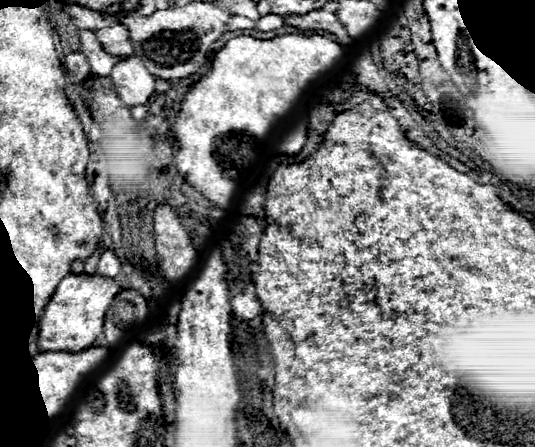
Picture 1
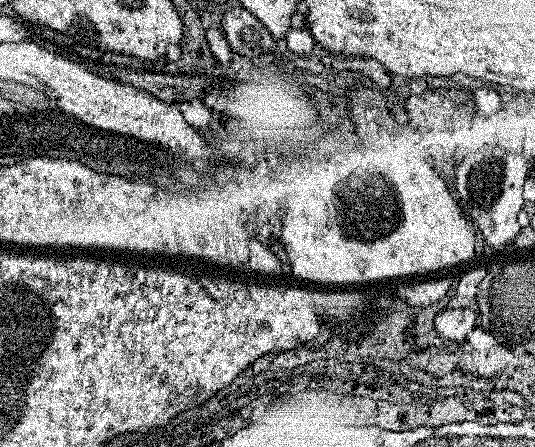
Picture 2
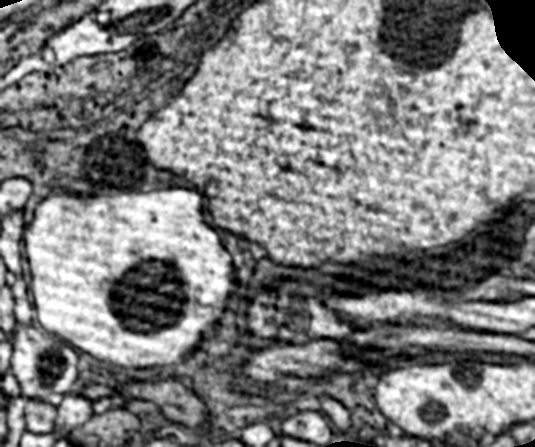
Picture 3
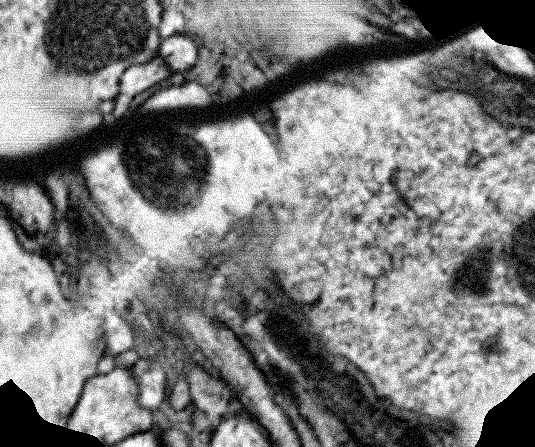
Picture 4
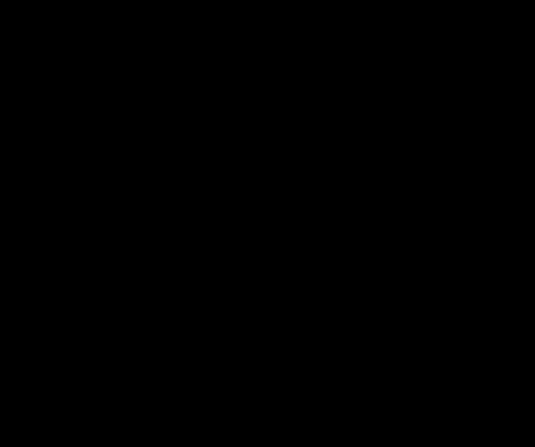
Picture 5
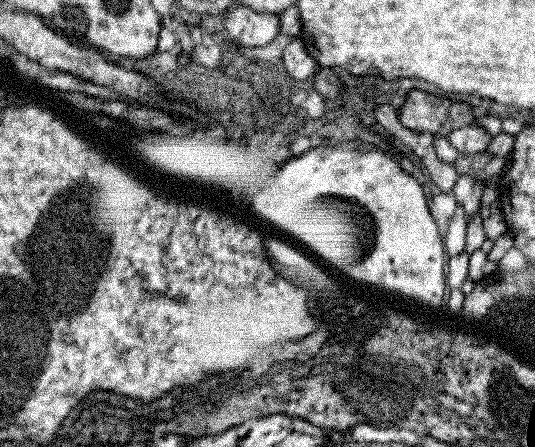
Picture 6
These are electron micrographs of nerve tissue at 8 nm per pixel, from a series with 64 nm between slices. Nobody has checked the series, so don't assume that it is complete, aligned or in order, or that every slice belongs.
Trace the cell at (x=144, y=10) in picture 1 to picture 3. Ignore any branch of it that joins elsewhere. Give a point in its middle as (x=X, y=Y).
(x=3, y=351)

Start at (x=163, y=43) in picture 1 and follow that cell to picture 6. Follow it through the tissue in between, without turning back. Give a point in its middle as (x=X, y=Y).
(x=470, y=193)

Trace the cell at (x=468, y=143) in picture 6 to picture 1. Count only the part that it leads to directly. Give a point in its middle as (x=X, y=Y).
(x=134, y=83)

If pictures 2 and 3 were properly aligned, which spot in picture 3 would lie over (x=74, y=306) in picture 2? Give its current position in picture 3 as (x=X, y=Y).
(x=374, y=66)

